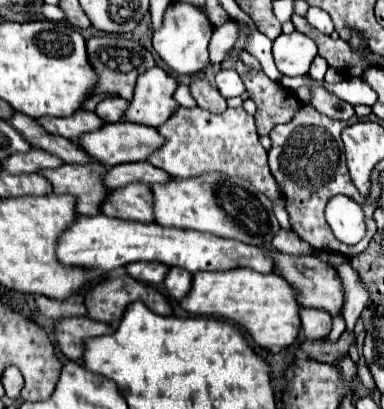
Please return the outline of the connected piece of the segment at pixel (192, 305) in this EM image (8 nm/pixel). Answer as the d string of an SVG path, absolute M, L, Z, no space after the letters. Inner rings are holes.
M235 268L227 271L202 271L193 276L193 288L187 298L181 300L181 306L191 314L205 314L215 318L231 320L243 326L253 340L271 350L273 346L289 348L301 332L299 302L297 290L287 284L279 274L261 274L249 268Z

